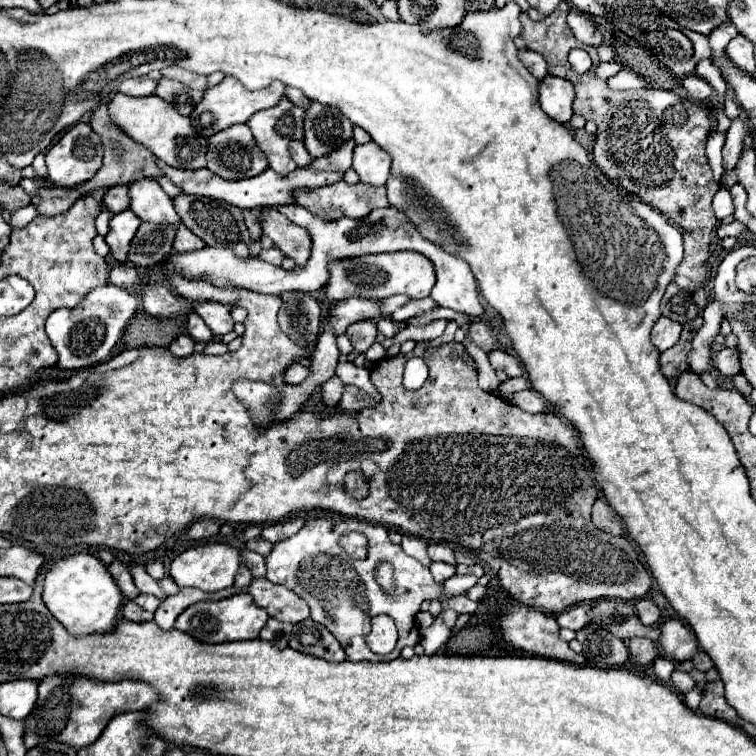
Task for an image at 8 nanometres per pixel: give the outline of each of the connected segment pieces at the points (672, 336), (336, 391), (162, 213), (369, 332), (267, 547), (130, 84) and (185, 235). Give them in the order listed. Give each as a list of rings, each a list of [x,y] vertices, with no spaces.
[[[660,316],[660,320],[652,328],[652,344],[658,348],[658,352],[664,352],[678,342],[680,332],[682,332],[682,326],[678,322]]]
[[[334,375],[322,384],[322,402],[326,406],[336,406],[344,394],[344,388],[346,388],[346,384]]]
[[[142,178],[128,184],[130,210],[140,218],[154,224],[178,224],[180,218],[172,206],[172,198],[160,188],[154,178]]]
[[[372,320],[356,322],[356,324],[352,324],[346,332],[348,332],[350,340],[352,340],[352,346],[354,346],[358,352],[366,352],[366,350],[374,344],[376,334],[378,334],[376,324],[374,324]]]
[[[256,538],[256,540],[250,540],[248,544],[248,550],[252,550],[252,552],[256,552],[256,554],[260,554],[260,556],[268,556],[270,554],[270,550],[272,550],[272,544],[268,542],[268,540],[262,540],[262,538]]]
[[[128,78],[128,80],[122,80],[120,82],[120,92],[122,94],[128,94],[128,96],[150,96],[154,94],[156,90],[156,80],[150,80],[150,78]]]
[[[184,224],[178,226],[176,232],[176,240],[174,240],[174,252],[190,252],[190,250],[198,250],[204,248],[206,242],[202,242],[194,232],[190,232]]]

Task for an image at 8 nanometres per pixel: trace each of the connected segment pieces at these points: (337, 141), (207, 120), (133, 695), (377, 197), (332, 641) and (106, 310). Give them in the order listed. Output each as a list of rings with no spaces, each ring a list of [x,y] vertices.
[[[312,102],[304,116],[304,146],[312,158],[338,150],[352,138],[352,124],[336,108]]]
[[[226,76],[218,86],[208,88],[204,92],[202,102],[194,108],[194,112],[190,114],[190,120],[194,124],[194,128],[202,134],[202,136],[214,136],[218,132],[222,132],[224,128],[230,128],[234,124],[244,124],[248,122],[248,118],[252,114],[256,114],[258,110],[264,108],[272,108],[276,106],[282,98],[284,98],[284,84],[282,82],[274,82],[270,88],[262,88],[262,90],[246,90],[238,80],[234,80],[232,76]]]
[[[50,674],[40,680],[38,704],[34,706],[34,712],[30,712],[30,716],[24,720],[26,722],[24,744],[32,748],[34,744],[40,744],[46,736],[50,736],[74,748],[82,748],[92,744],[116,714],[144,710],[160,700],[162,696],[158,694],[158,690],[142,680],[102,682],[88,676]]]
[[[338,182],[330,188],[316,188],[316,190],[298,190],[294,194],[294,201],[302,208],[308,208],[312,214],[324,220],[336,220],[342,216],[348,218],[364,218],[376,208],[390,206],[386,200],[386,188],[366,186],[362,182],[348,186]]]
[[[306,618],[298,624],[294,624],[288,646],[292,650],[312,654],[330,662],[342,662],[346,660],[346,654],[340,646],[340,642],[318,622]]]
[[[114,284],[98,286],[90,290],[84,300],[74,308],[58,308],[46,320],[46,334],[56,348],[60,368],[84,368],[102,362],[114,344],[122,338],[132,314],[138,308],[136,290],[120,288]]]

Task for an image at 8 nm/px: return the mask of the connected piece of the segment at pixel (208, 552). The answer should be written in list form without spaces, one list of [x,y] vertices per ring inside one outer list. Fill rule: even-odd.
[[[206,542],[194,548],[184,550],[178,558],[174,558],[170,566],[170,576],[174,582],[184,588],[184,586],[196,586],[204,592],[218,592],[224,588],[230,588],[234,584],[234,576],[238,568],[242,566],[242,554],[238,548],[222,542]]]

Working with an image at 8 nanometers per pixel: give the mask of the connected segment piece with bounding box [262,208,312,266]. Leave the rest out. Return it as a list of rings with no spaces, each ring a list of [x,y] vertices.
[[[262,208],[262,230],[264,234],[288,256],[296,262],[296,266],[304,266],[310,258],[312,240],[310,234],[290,222],[284,214],[280,214],[276,208]]]

